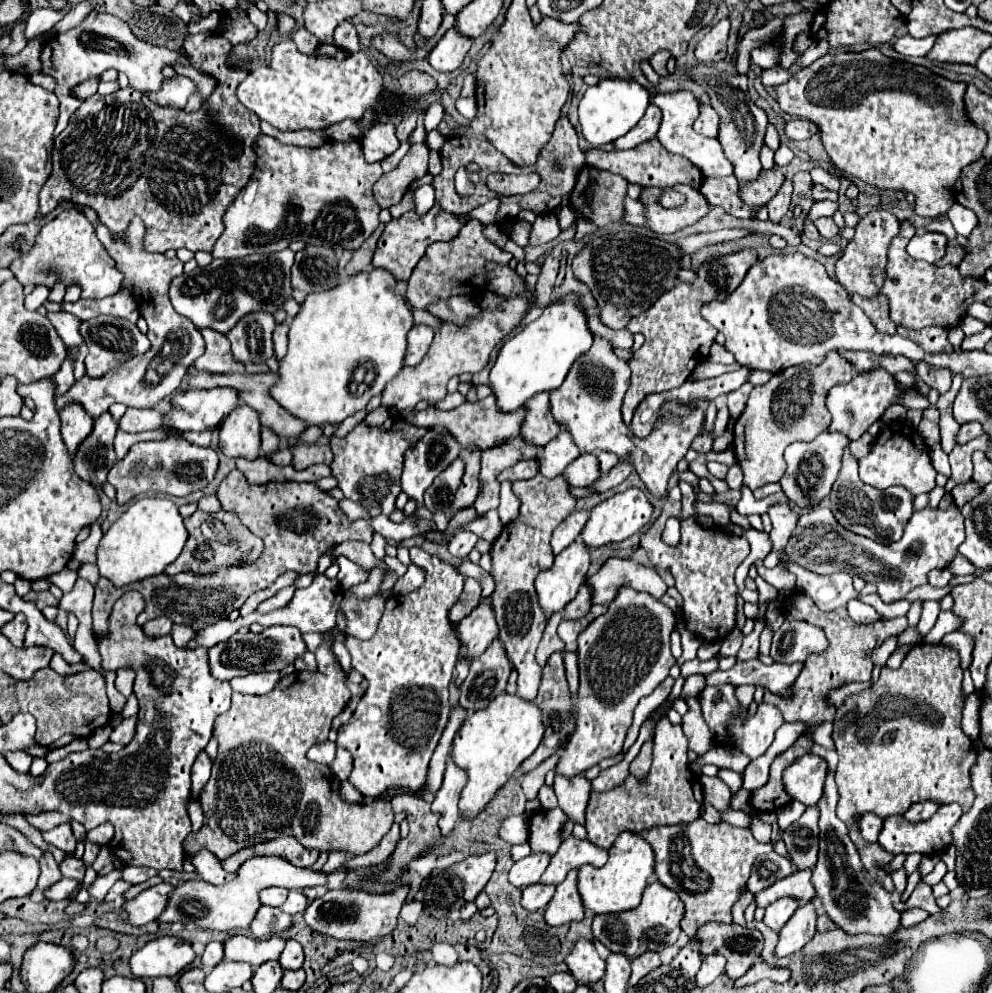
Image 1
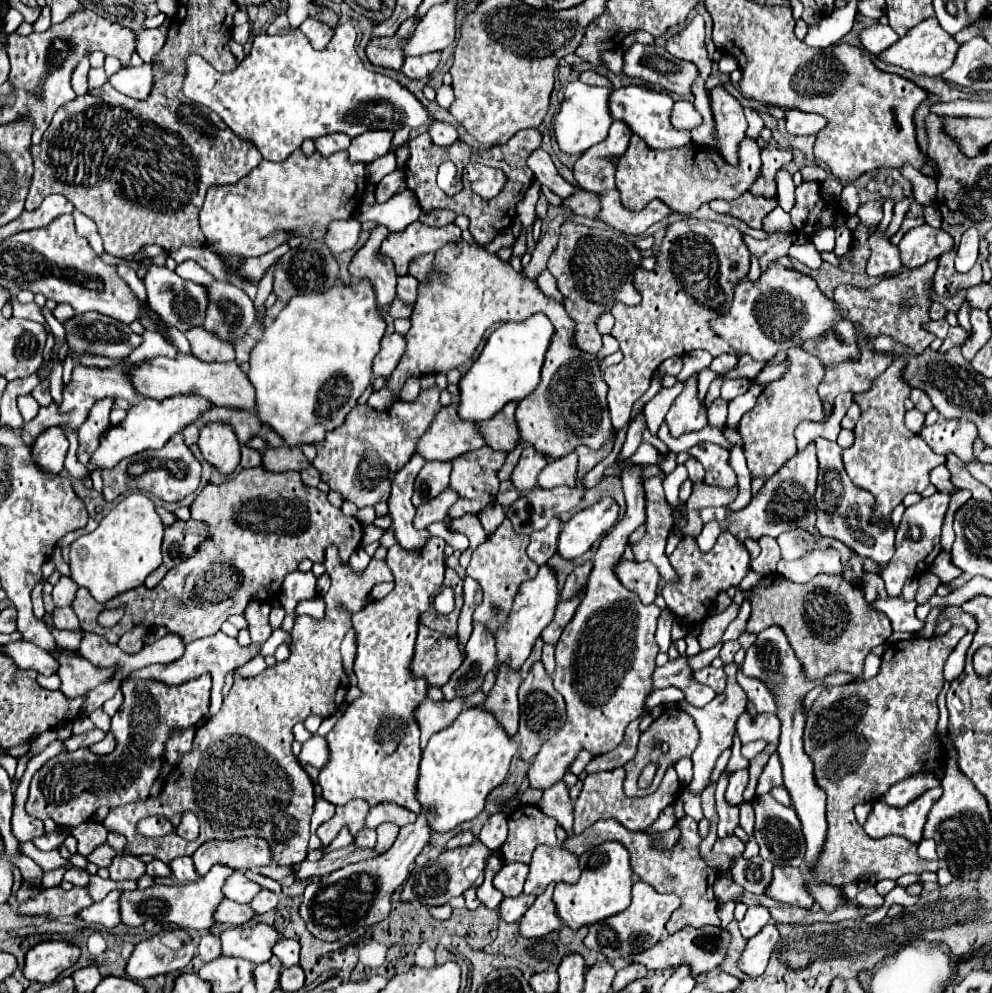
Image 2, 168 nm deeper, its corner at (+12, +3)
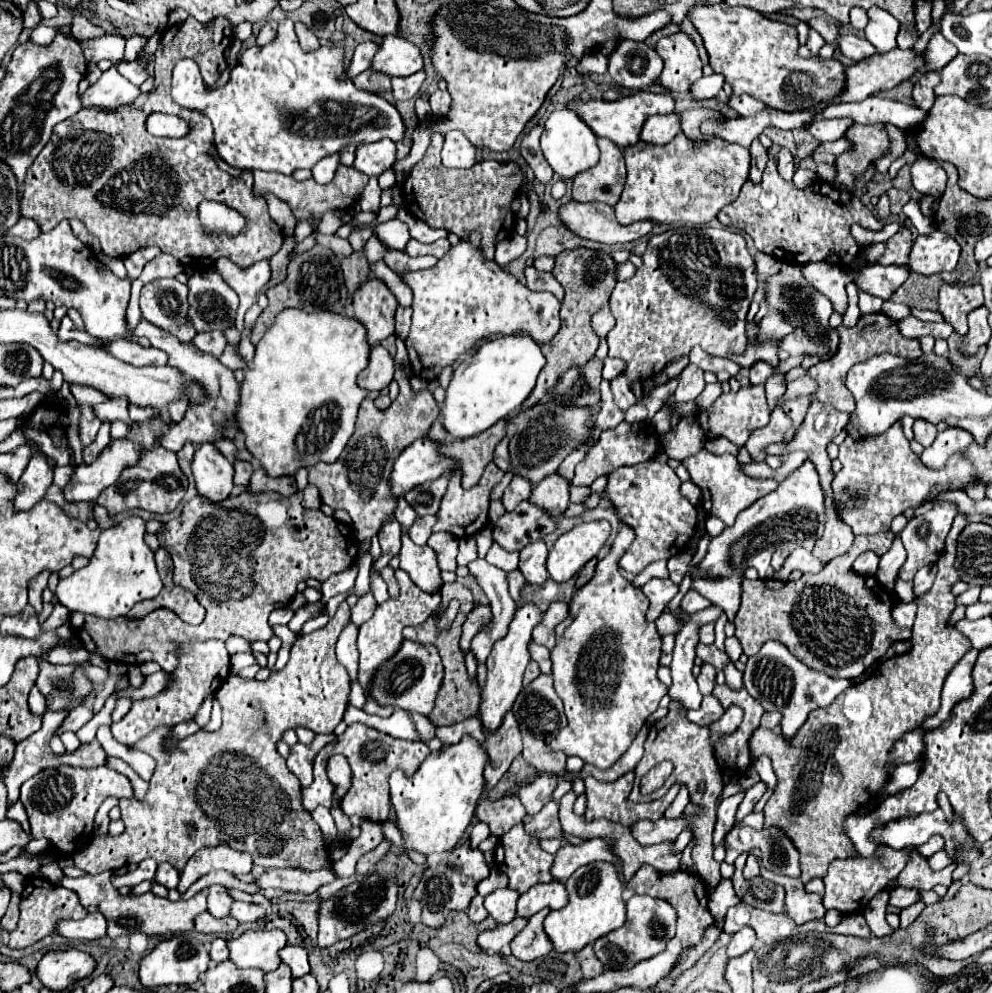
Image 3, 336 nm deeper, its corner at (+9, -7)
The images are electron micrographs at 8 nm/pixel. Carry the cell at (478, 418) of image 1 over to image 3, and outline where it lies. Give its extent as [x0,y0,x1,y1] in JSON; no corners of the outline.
[389,436,453,500]

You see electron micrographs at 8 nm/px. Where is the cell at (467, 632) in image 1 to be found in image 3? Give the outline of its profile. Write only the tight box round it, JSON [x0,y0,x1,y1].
[369,640,443,716]

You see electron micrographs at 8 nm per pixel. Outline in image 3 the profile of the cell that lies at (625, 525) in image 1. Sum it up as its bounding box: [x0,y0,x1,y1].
[547,520,611,582]

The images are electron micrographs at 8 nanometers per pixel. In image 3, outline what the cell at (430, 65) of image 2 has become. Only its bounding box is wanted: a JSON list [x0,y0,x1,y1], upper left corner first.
[391,72,425,100]

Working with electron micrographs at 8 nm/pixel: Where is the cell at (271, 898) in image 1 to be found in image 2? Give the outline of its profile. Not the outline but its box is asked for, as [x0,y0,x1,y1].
[224,872,262,902]

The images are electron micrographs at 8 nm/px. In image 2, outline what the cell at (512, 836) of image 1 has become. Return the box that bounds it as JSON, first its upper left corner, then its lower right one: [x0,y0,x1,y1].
[480,812,508,850]

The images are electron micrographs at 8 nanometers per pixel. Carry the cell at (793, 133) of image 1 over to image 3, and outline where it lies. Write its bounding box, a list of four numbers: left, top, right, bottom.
[809,118,853,142]

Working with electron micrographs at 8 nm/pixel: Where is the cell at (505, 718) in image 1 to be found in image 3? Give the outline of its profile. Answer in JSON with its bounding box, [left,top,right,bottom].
[391,736,485,856]

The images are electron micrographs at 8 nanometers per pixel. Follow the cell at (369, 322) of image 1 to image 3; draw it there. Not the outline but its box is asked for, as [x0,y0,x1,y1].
[235,308,379,478]

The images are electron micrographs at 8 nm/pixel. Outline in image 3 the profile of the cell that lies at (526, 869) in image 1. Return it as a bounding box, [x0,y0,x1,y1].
[485,888,517,924]

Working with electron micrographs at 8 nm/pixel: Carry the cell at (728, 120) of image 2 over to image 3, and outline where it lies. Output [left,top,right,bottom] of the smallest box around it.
[679,108,723,138]

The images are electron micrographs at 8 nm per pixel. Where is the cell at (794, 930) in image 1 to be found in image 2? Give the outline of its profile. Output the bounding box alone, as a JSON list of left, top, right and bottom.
[738,922,780,976]

